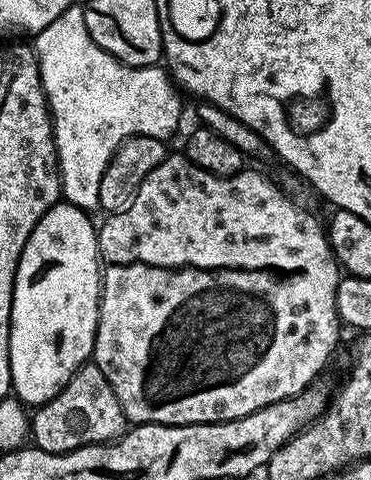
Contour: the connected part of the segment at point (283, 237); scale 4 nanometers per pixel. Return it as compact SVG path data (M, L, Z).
M170 153L159 164L159 168L155 168L151 172L147 172L147 176L143 180L143 184L139 184L137 195L133 198L133 202L126 210L120 210L118 214L109 214L106 222L100 223L97 230L97 253L101 263L101 307L99 308L99 320L97 321L97 339L93 345L92 361L99 368L99 372L103 372L103 376L107 376L107 384L111 384L111 388L115 392L115 396L119 400L119 404L123 408L126 419L133 424L163 424L164 426L194 426L200 422L226 422L227 420L235 420L247 416L251 412L255 412L259 408L267 408L271 404L275 404L284 398L293 398L299 392L303 392L309 386L314 385L317 373L324 368L329 362L329 357L333 354L333 349L337 346L337 333L343 330L343 323L337 317L337 309L335 308L335 292L337 291L337 283L339 281L339 263L333 255L333 249L329 246L329 235L326 227L317 223L317 218L313 214L308 214L301 206L296 206L271 179L265 174L260 174L257 170L249 170L243 168L237 174L232 174L226 178L215 176L211 172L207 172L203 168L199 168L190 159L186 158L184 153Z

